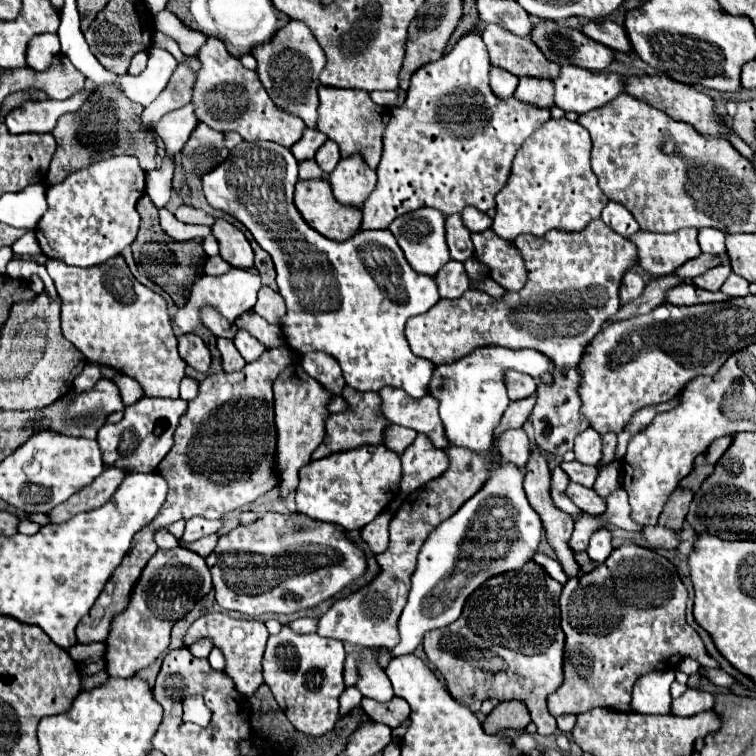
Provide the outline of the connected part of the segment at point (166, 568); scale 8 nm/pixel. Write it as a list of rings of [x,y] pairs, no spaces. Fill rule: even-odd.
[[[180,546],[158,550],[136,582],[130,606],[112,620],[110,636],[106,640],[108,674],[116,678],[132,678],[138,670],[148,668],[168,648],[170,626],[184,618],[194,604],[210,592],[210,588],[210,570],[200,554]]]

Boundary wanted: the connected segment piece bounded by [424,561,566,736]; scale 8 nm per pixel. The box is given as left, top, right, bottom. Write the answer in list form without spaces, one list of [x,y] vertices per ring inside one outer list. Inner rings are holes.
[[[528,561],[524,570],[496,574],[480,588],[476,588],[470,594],[468,602],[464,604],[464,610],[456,622],[424,634],[424,652],[428,660],[444,676],[446,688],[452,694],[452,698],[464,704],[472,704],[476,700],[486,698],[522,700],[530,710],[532,722],[538,726],[538,734],[542,736],[554,734],[556,720],[548,712],[546,698],[564,682],[566,636],[560,626],[560,608],[558,608],[560,592],[562,584],[558,584],[552,576],[548,576],[539,564]]]

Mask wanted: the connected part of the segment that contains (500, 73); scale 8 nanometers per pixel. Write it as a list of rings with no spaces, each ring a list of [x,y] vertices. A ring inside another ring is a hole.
[[[496,66],[490,68],[490,88],[498,98],[510,98],[518,86],[518,78]]]

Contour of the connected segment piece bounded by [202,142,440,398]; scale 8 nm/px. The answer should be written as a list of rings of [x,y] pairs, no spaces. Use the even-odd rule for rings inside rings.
[[[240,142],[230,152],[228,160],[224,160],[210,174],[202,176],[204,194],[206,194],[208,202],[210,202],[210,206],[214,206],[214,208],[218,208],[222,212],[228,212],[234,218],[238,218],[252,232],[254,240],[272,256],[274,266],[276,266],[276,274],[278,274],[276,276],[278,292],[286,300],[286,308],[288,308],[288,314],[282,318],[282,330],[284,330],[286,344],[290,346],[291,350],[298,352],[302,356],[313,351],[322,351],[330,354],[330,356],[334,356],[340,362],[340,366],[342,366],[346,384],[352,386],[354,390],[360,390],[360,392],[378,392],[382,386],[394,386],[394,388],[402,388],[412,398],[422,398],[428,392],[428,382],[430,382],[434,366],[426,358],[418,358],[416,354],[412,354],[412,348],[408,346],[408,340],[406,340],[406,334],[404,334],[404,326],[406,326],[408,318],[428,312],[430,306],[434,306],[440,300],[440,296],[436,294],[438,292],[436,290],[436,282],[432,278],[428,278],[428,276],[416,274],[408,266],[408,262],[406,262],[406,258],[404,258],[404,254],[402,254],[402,250],[400,250],[400,246],[398,246],[398,242],[396,242],[396,238],[394,238],[394,234],[390,230],[360,230],[360,232],[356,232],[352,238],[348,238],[344,242],[336,242],[336,240],[324,238],[320,232],[316,232],[312,226],[308,226],[304,222],[302,214],[298,212],[298,208],[294,204],[294,186],[296,186],[296,182],[298,182],[298,160],[294,158],[294,154],[288,148],[284,148],[280,144],[274,144],[274,142]]]

